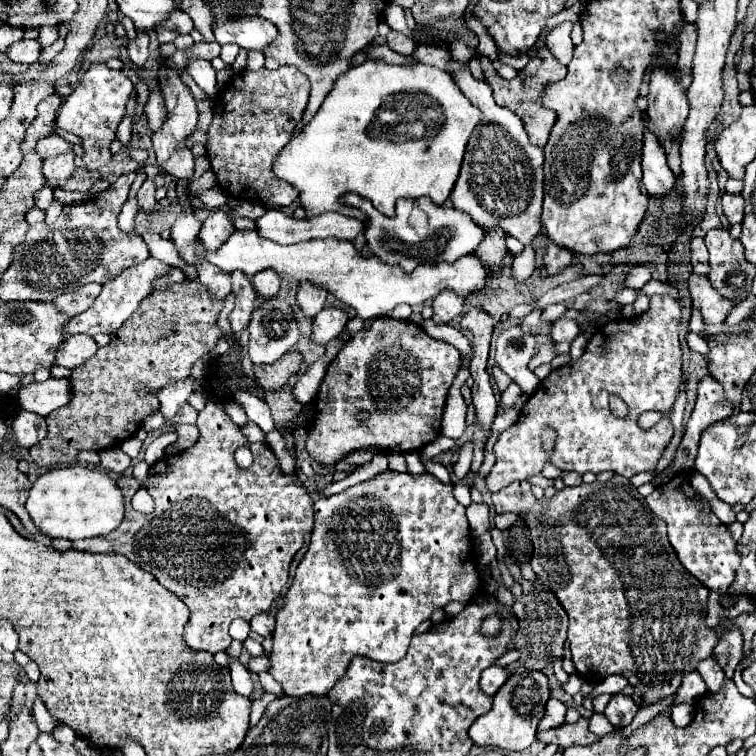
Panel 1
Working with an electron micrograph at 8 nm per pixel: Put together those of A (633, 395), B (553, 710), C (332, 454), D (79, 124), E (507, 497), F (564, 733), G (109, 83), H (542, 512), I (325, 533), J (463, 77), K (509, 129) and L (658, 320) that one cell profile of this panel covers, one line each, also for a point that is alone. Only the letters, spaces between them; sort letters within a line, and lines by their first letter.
A L
B
C
D G
E H
F
I
J K

